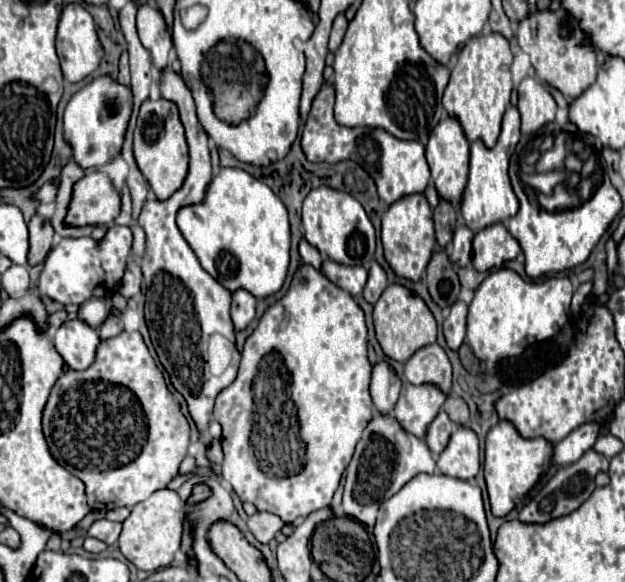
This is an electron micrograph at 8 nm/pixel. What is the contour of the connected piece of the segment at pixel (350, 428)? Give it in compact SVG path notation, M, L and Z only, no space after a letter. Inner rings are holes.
M303 265L295 273L287 295L265 311L257 329L245 341L239 375L219 393L215 403L215 419L223 427L223 479L231 483L241 503L249 501L259 511L279 515L285 523L327 507L339 489L341 477L355 453L355 445L363 429L373 419L369 381L371 365L367 359L367 325L361 307L349 293L327 281L321 271L311 265ZM271 351L281 355L291 373L291 399L295 415L291 415L291 403L283 405L283 401L253 401L251 383L257 375L257 365Z

